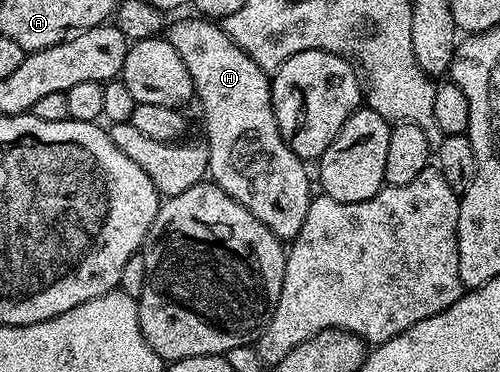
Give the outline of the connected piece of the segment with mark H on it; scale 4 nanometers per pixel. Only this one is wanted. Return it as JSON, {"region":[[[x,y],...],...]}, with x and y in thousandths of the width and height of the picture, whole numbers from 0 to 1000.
{"region":[[[392,48],[394,54],[354,54],[336,67],[334,105],[342,124],[350,124],[350,145],[358,145],[358,156],[366,156],[366,177],[374,177],[374,188],[386,212],[386,245],[390,250],[392,277],[402,277],[402,312],[410,320],[410,366],[414,395],[418,401],[418,460],[424,492],[436,495],[454,522],[462,522],[462,532],[470,532],[470,543],[478,543],[486,554],[494,554],[494,565],[502,565],[502,575],[510,575],[514,586],[530,608],[550,626],[564,651],[584,651],[598,629],[598,618],[606,608],[606,586],[614,586],[614,565],[622,535],[622,513],[618,516],[618,462],[612,433],[600,430],[592,414],[578,398],[578,379],[562,368],[562,352],[554,336],[554,309],[546,293],[546,242],[542,234],[540,196],[528,194],[524,183],[492,145],[480,124],[472,118],[450,89],[448,73],[440,62],[428,59],[416,48]]]}

